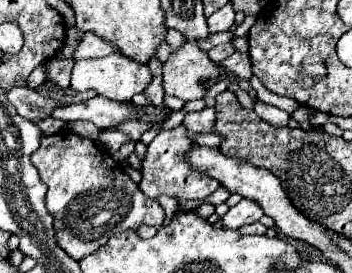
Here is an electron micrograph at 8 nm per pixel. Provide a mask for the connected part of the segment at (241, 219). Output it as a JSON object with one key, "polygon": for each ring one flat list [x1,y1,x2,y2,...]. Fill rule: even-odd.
{"polygon":[[241,199,235,207,231,207,225,217,221,219,223,221,223,227,227,229,239,229,243,225,249,225,249,223,255,223,263,217,263,209,255,205,253,199]]}

